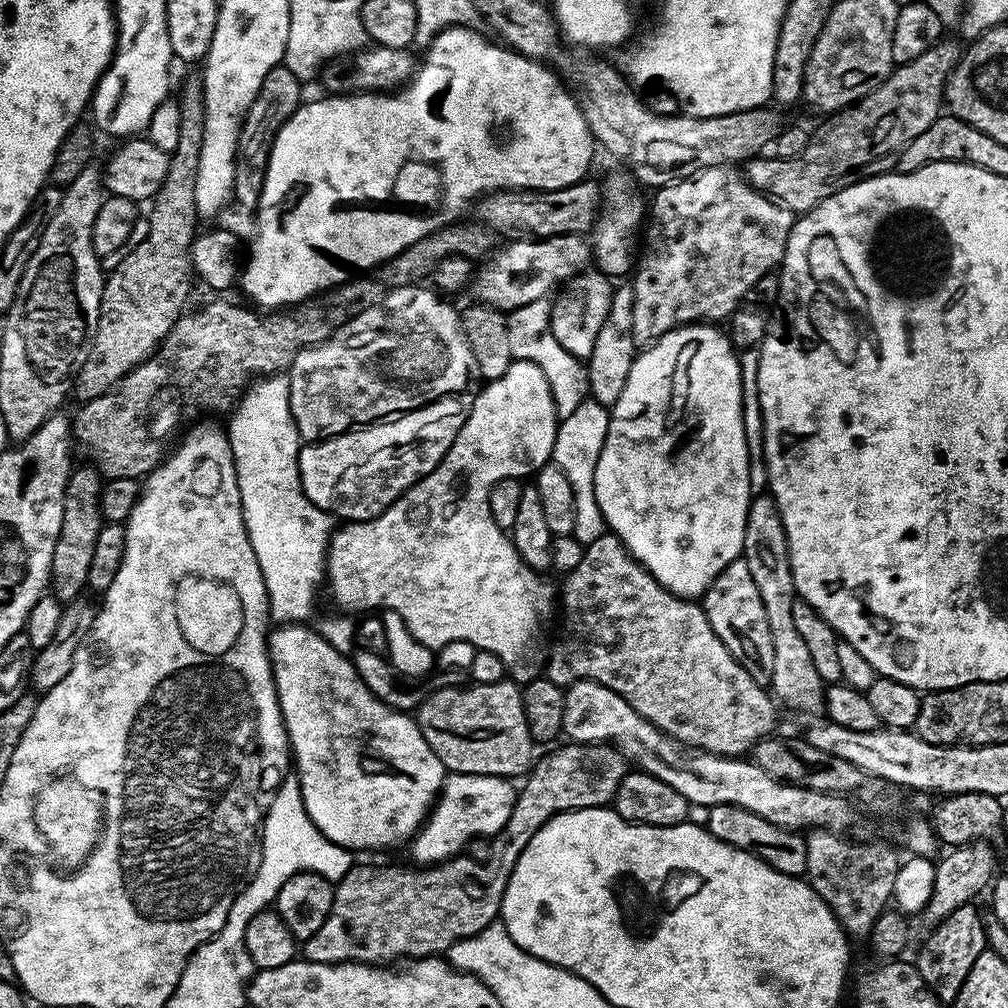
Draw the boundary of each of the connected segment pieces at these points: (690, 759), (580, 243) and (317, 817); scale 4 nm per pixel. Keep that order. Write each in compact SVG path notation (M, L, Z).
M576 680L567 685L564 693L564 709L562 710L563 735L569 741L578 744L599 744L611 742L617 749L624 753L625 761L632 760L641 772L649 772L654 778L666 782L666 786L674 786L682 798L686 798L689 805L704 804L733 804L742 806L762 818L766 822L774 822L779 828L790 828L793 830L815 830L827 828L829 832L847 833L848 827L856 820L857 809L853 801L846 796L838 796L834 792L819 792L803 788L797 784L786 784L783 780L775 780L766 770L762 770L751 759L733 758L730 756L716 756L712 752L699 750L689 751L685 745L678 740L655 728L649 720L642 718L632 707L614 690L602 686L597 680Z
M583 235L516 238L508 243L512 244L497 247L479 265L470 285L470 292L476 295L473 297L479 303L491 304L501 310L521 308L535 300L545 299L555 284L563 285L590 264L590 244Z
M307 623L282 624L273 627L268 633L268 661L272 664L272 681L276 687L276 697L280 703L284 729L288 735L290 756L294 761L294 775L300 781L302 802L306 806L306 814L310 814L314 826L318 826L318 830L322 834L326 834L326 838L330 838L330 842L349 850L392 848L395 844L407 845L419 832L421 824L427 820L437 796L440 795L440 788L444 785L446 775L444 764L438 758L438 754L434 754L434 750L430 750L430 742L426 742L415 719L407 711L391 708L390 705L374 698L374 694L370 694L370 690L358 678L351 659L345 653L334 650L334 646L330 646L330 642L326 642L326 638L322 638L315 627L309 626Z

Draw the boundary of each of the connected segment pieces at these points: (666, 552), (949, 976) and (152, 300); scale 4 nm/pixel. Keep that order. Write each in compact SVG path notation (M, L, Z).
M697 322L694 324L684 324L680 329L674 329L667 332L664 336L652 341L639 353L638 362L632 365L632 378L626 382L626 390L624 396L618 398L618 402L614 405L613 415L609 415L609 432L606 434L605 445L602 446L602 454L598 456L598 466L594 470L594 498L598 498L598 506L604 515L605 525L610 529L611 535L617 536L618 539L626 546L629 556L633 556L641 566L653 578L659 582L663 588L670 590L676 596L682 596L685 600L695 601L697 598L703 597L708 587L713 584L718 574L722 574L722 570L726 570L726 566L730 566L730 562L741 559L744 550L744 539L746 538L746 514L750 510L750 502L754 495L752 491L752 483L750 482L750 462L748 460L748 443L746 442L746 430L743 426L743 382L742 370L740 369L740 357L737 349L734 347L732 337L728 335L723 327L712 322Z
M975 903L958 906L954 914L950 914L931 929L932 933L925 938L920 953L914 957L918 974L942 1002L955 1000L962 982L966 982L966 974L970 974L970 966L974 966L978 954L986 951L988 939L984 933L984 916L976 907Z
M199 75L190 77L181 86L178 103L178 146L170 150L166 178L151 201L152 212L146 216L150 232L125 255L120 266L107 273L98 330L88 348L86 362L82 362L74 378L77 401L93 400L111 392L142 361L156 353L166 334L170 334L172 327L185 315L184 303L192 292L194 281L192 241L198 235L194 186L198 183L198 158L202 158L202 134L206 130L204 81Z

